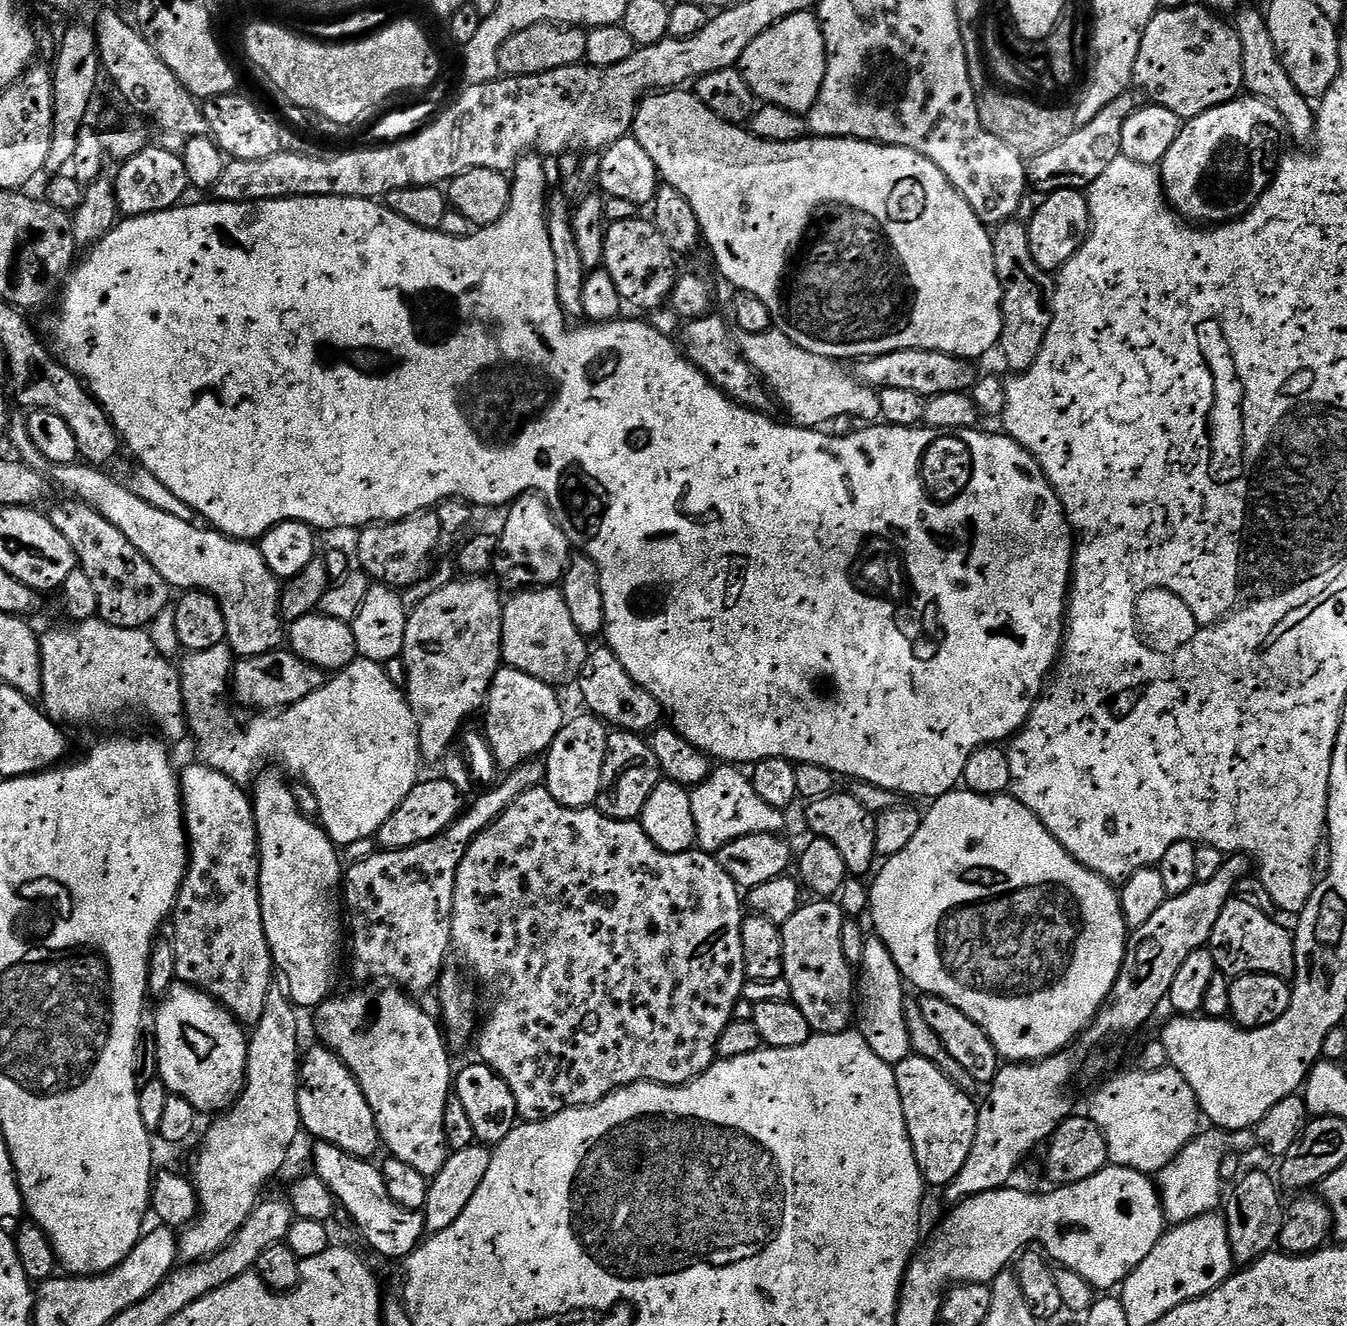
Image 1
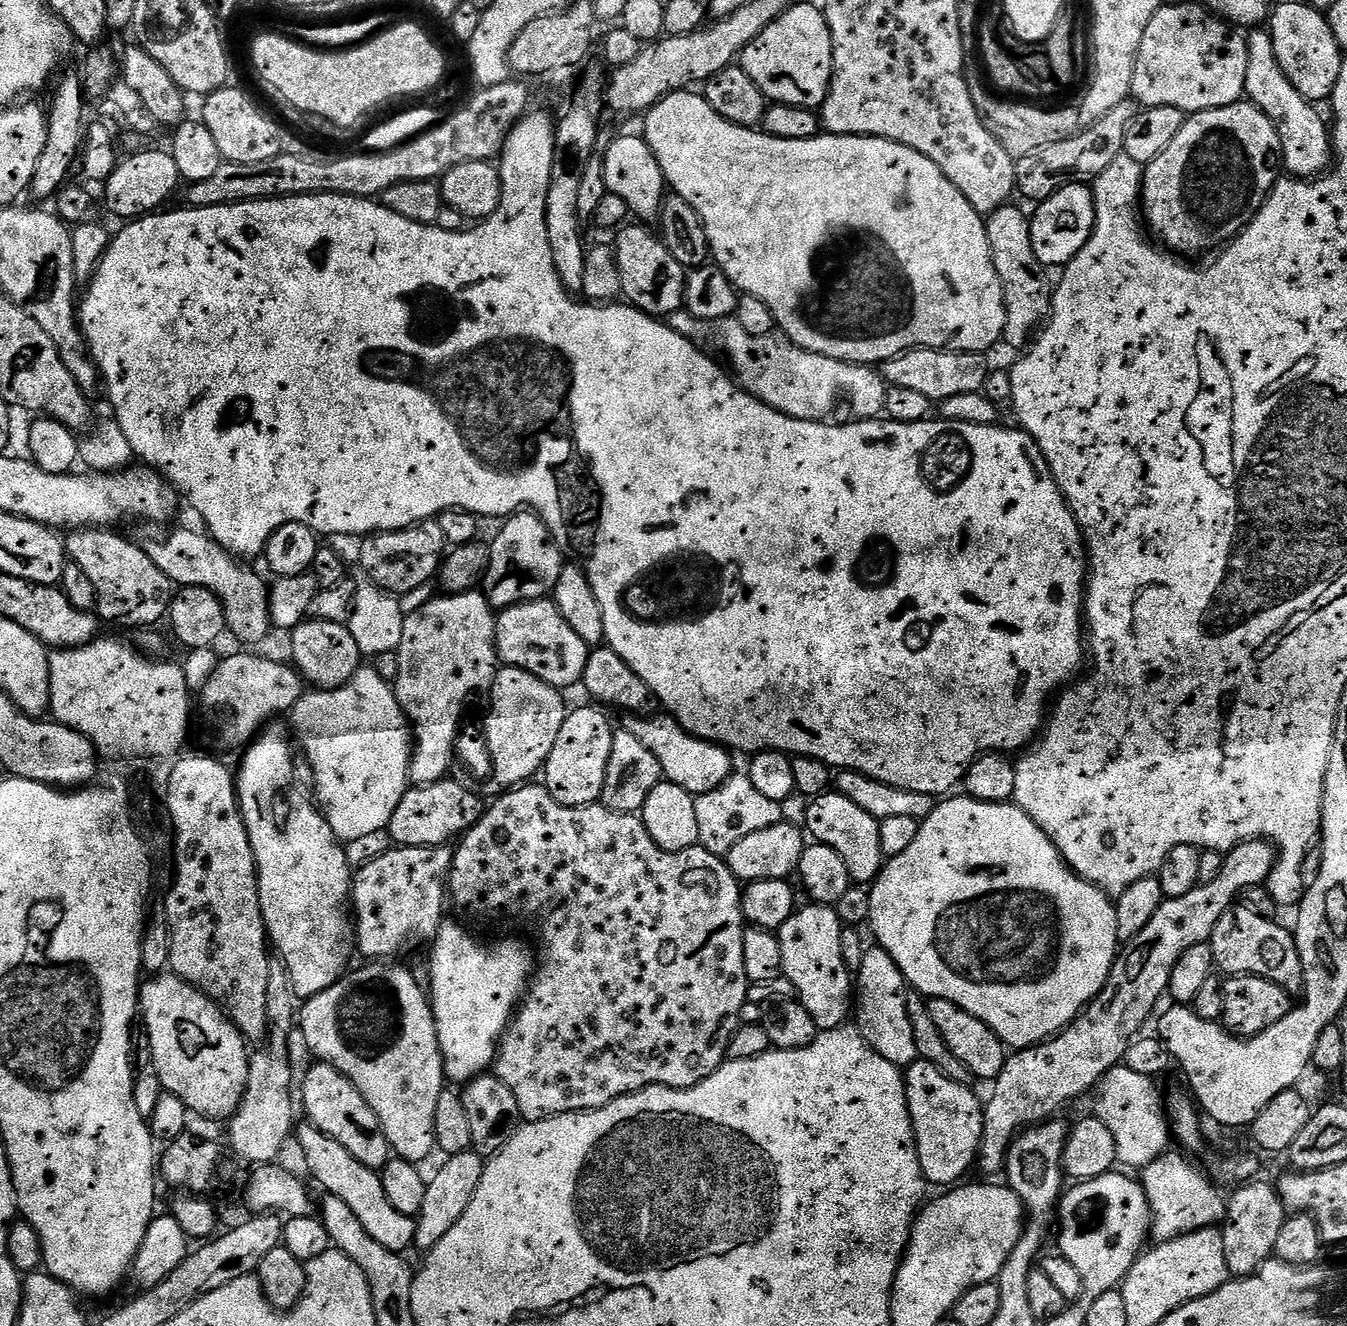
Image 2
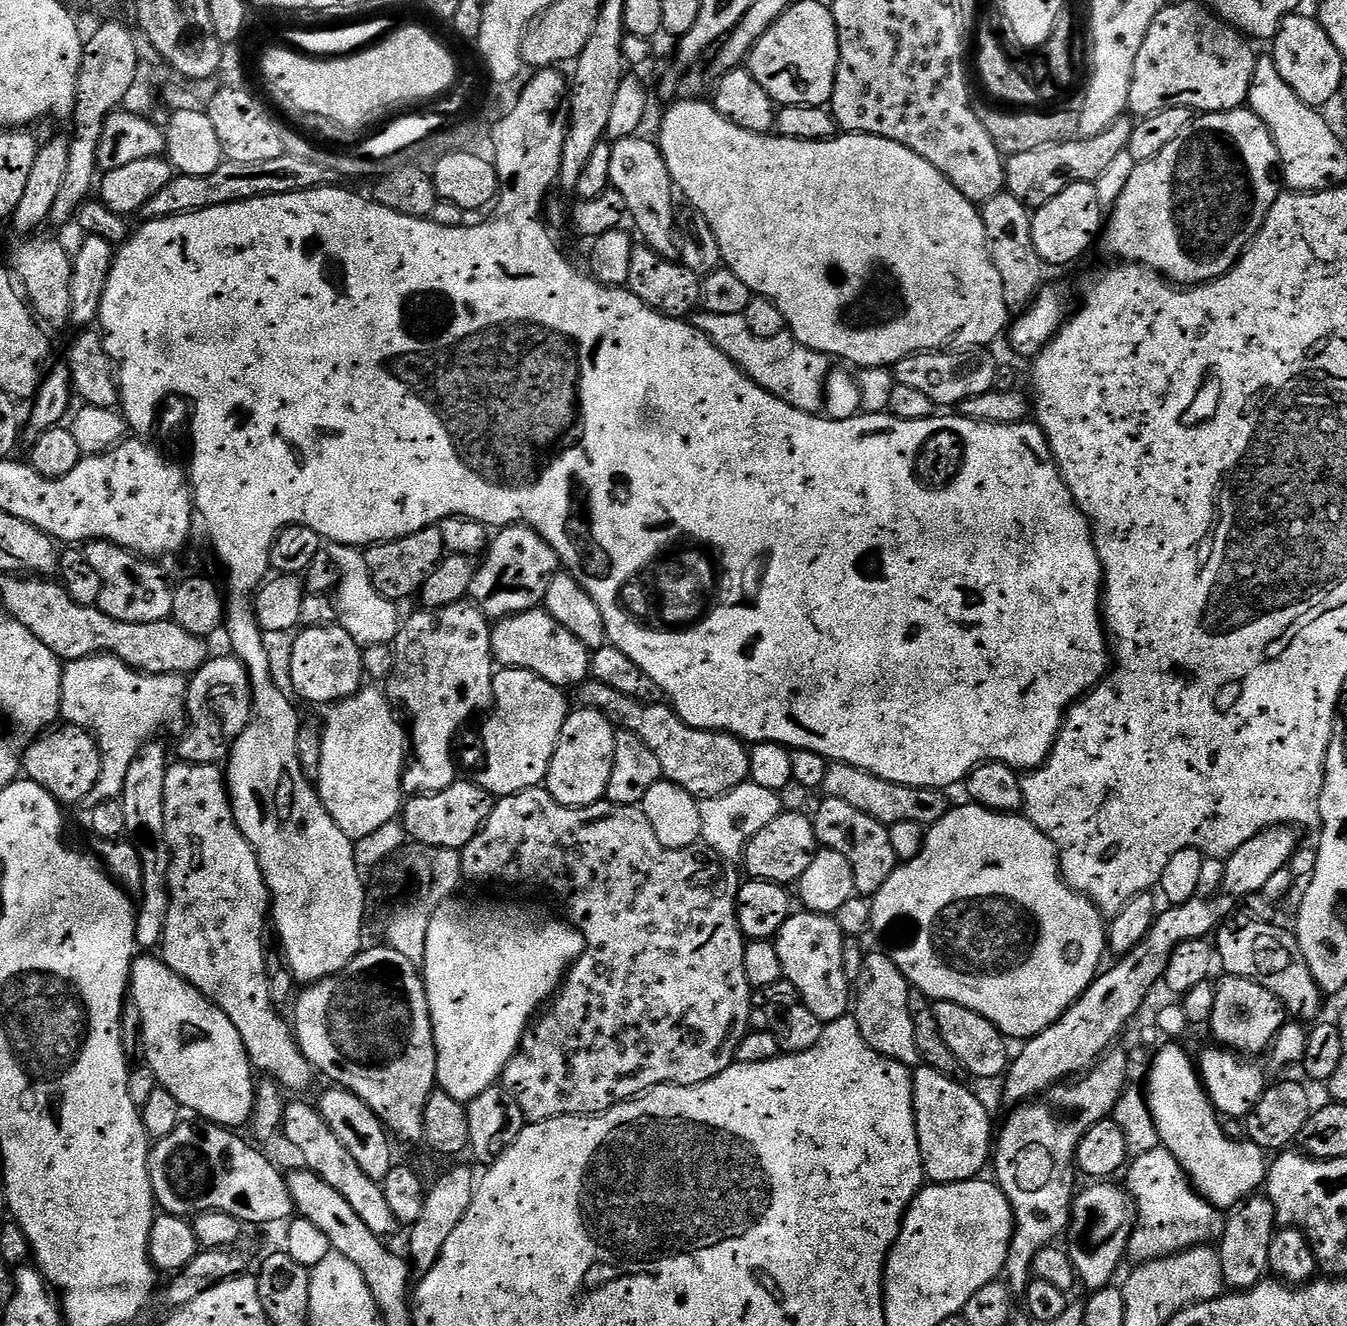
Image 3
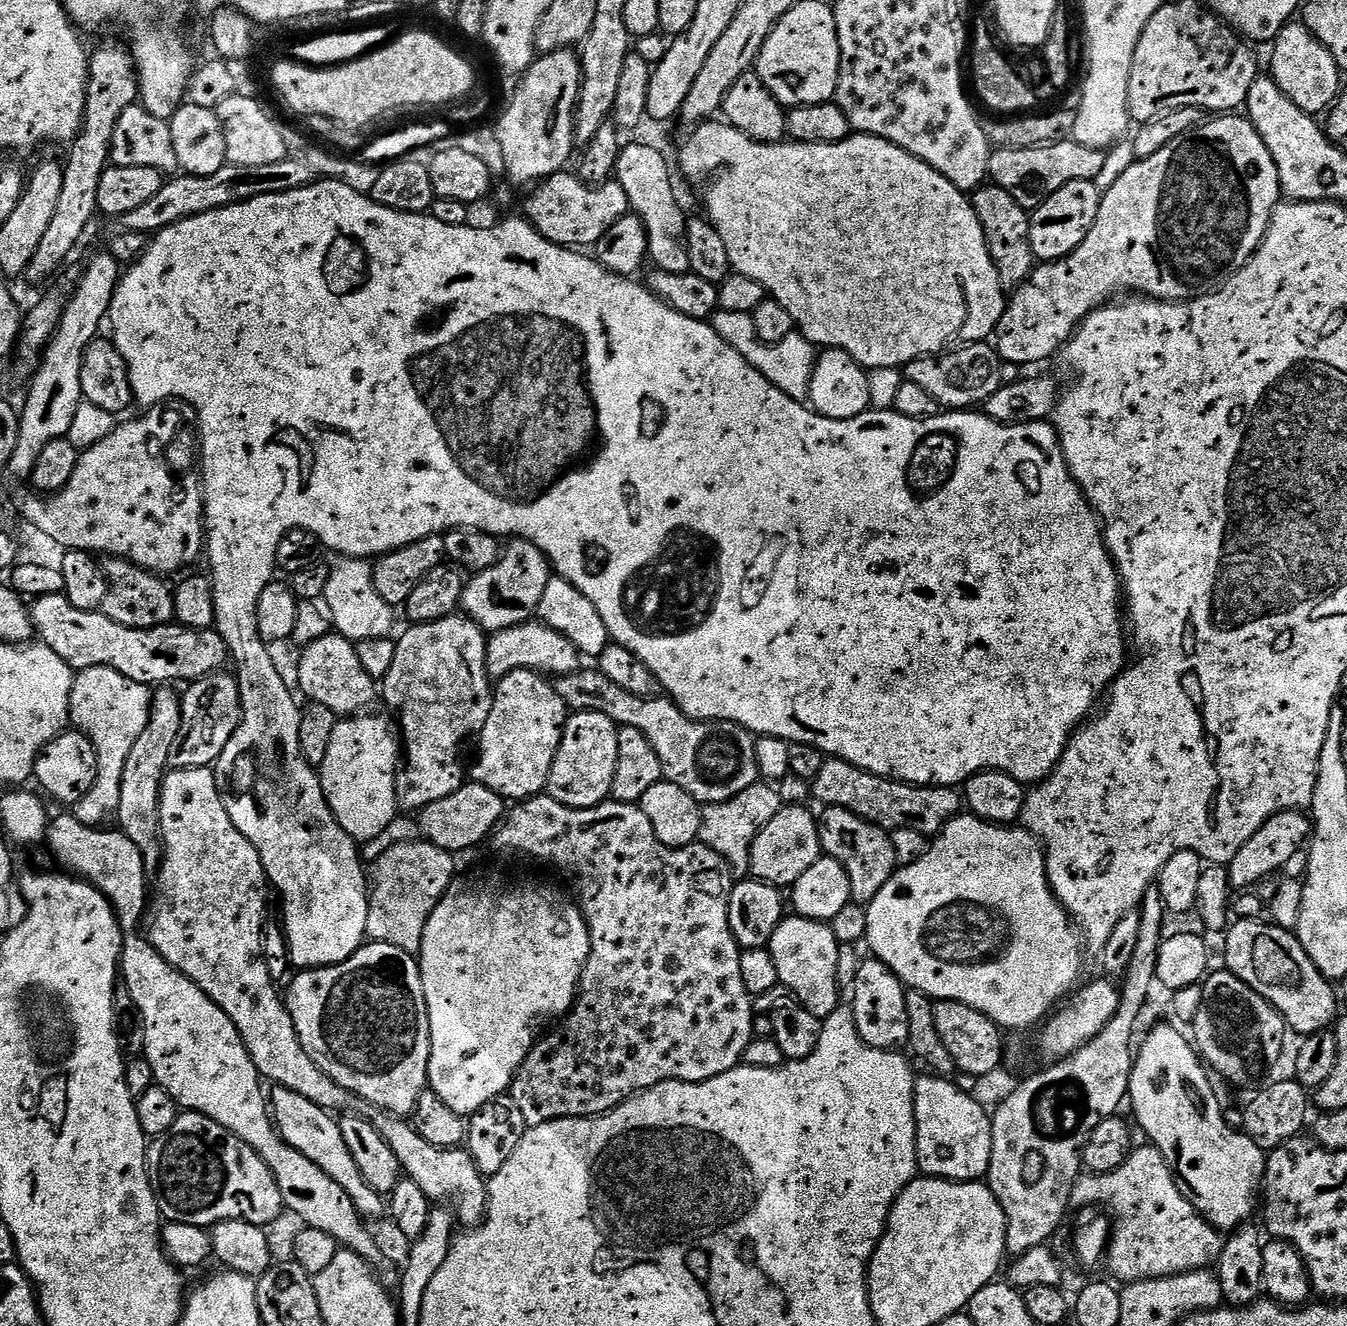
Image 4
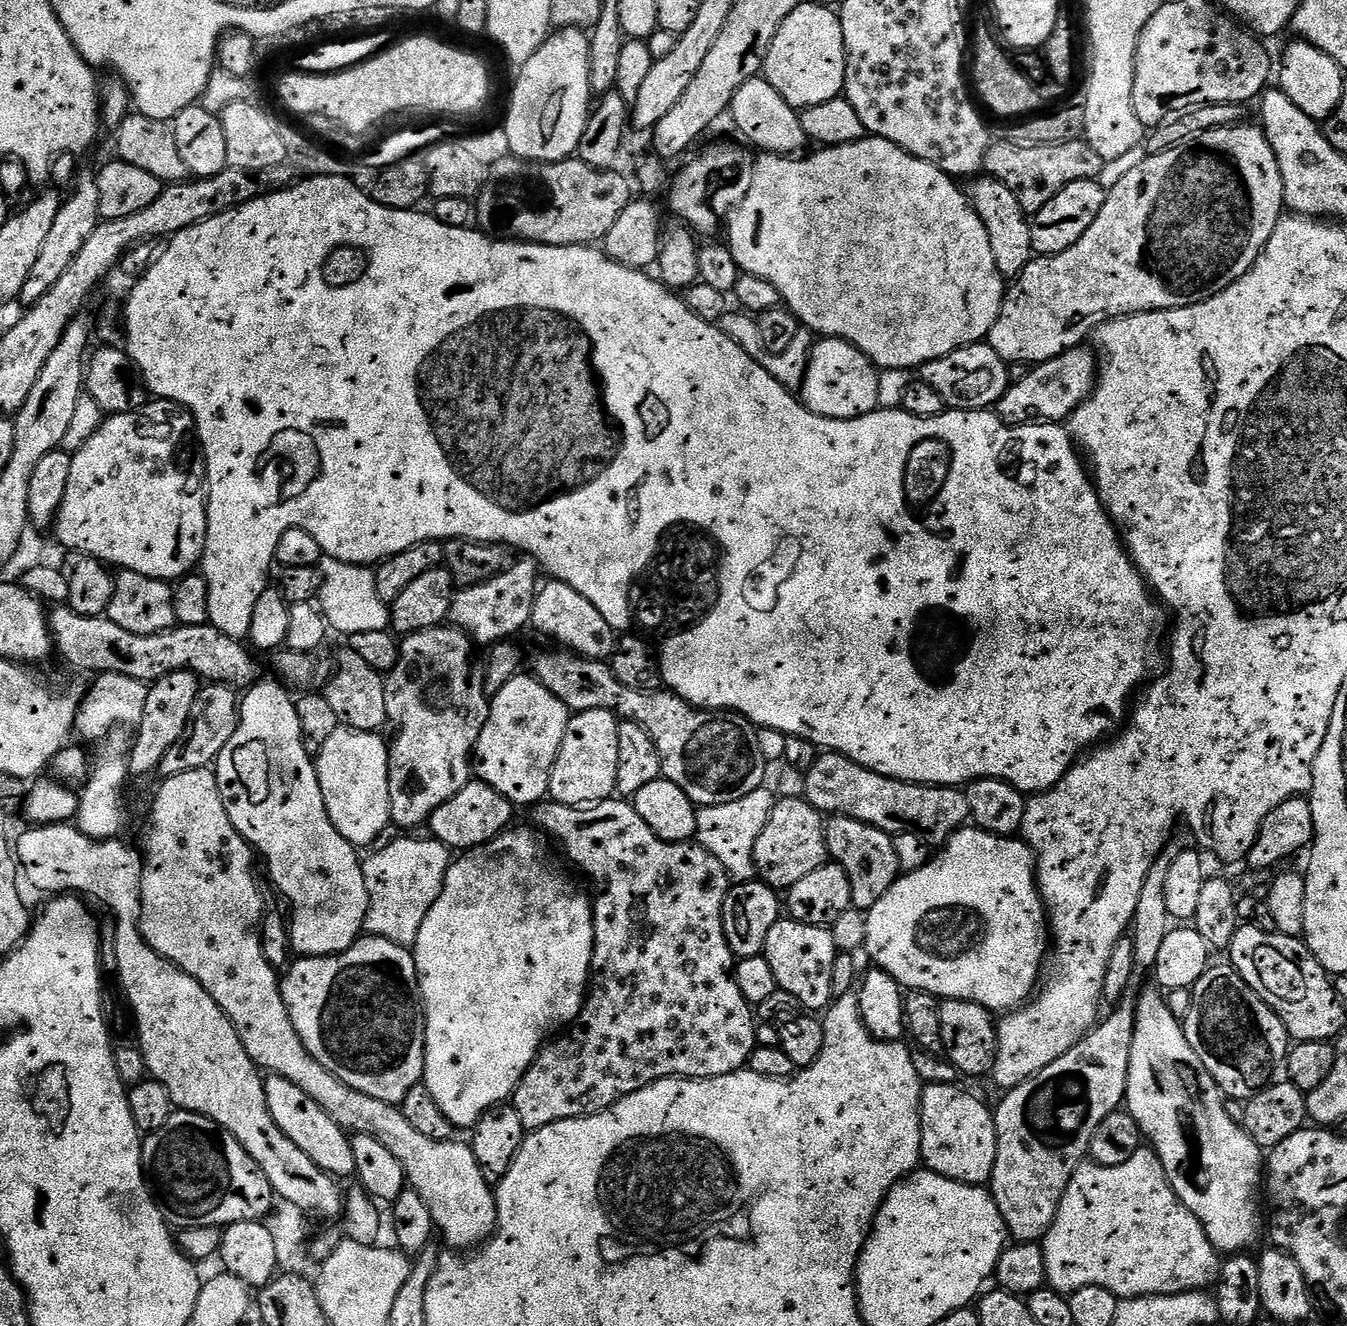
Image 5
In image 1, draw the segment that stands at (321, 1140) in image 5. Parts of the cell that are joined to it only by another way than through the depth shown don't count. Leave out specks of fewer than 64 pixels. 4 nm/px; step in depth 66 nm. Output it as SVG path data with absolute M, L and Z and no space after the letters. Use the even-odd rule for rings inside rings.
M323 1142L313 1143L312 1148L312 1164L314 1174L323 1184L332 1192L332 1199L337 1205L340 1204L348 1211L348 1216L354 1223L360 1227L360 1236L377 1252L380 1256L385 1256L388 1260L403 1261L409 1256L414 1249L419 1248L426 1236L424 1226L423 1211L411 1212L402 1206L398 1206L398 1202L394 1202L394 1198L390 1198L390 1194L386 1190L386 1182L384 1181L384 1173L379 1167L372 1165L373 1161L368 1158L352 1156L346 1150L342 1150L333 1144Z

